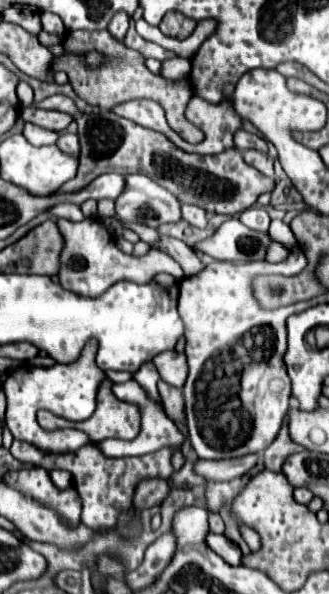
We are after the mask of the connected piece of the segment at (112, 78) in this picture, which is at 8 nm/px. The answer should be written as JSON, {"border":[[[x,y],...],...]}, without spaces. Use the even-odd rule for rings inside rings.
{"border":[[[107,29],[92,32],[86,30],[68,32],[68,36],[64,38],[62,44],[66,46],[66,52],[70,52],[70,54],[66,54],[64,58],[58,58],[54,62],[54,70],[64,70],[68,74],[72,88],[76,90],[76,94],[82,100],[86,100],[92,106],[110,110],[112,106],[128,102],[128,100],[150,98],[150,100],[156,100],[166,110],[170,128],[174,128],[174,132],[178,132],[186,142],[198,144],[204,140],[204,132],[200,128],[196,128],[194,124],[190,124],[184,116],[186,104],[190,98],[172,98],[172,82],[160,82],[160,76],[152,74],[145,66],[145,58],[137,51],[124,46],[122,42],[116,42]],[[86,50],[104,52],[106,62],[100,68],[86,68],[86,64],[82,62],[82,52],[86,52]]]}

